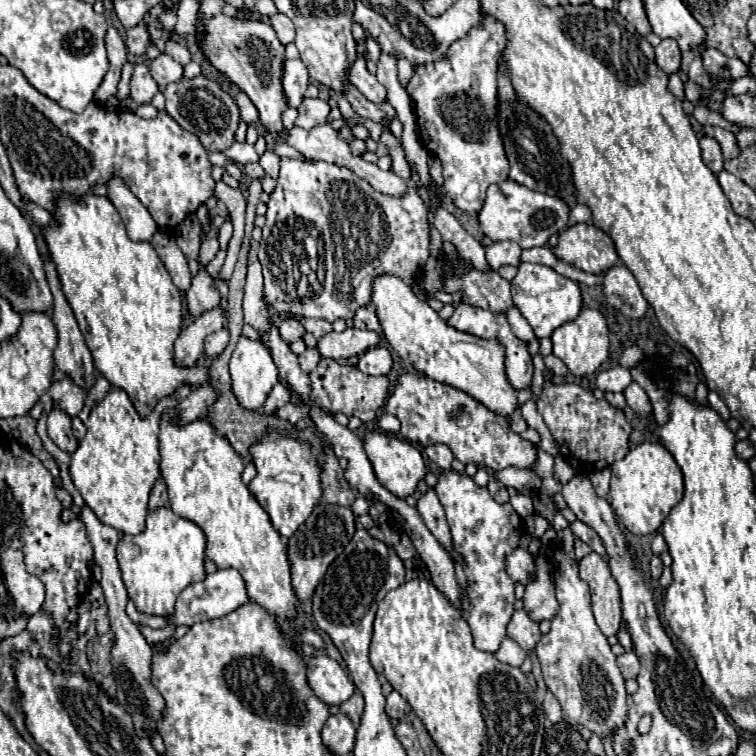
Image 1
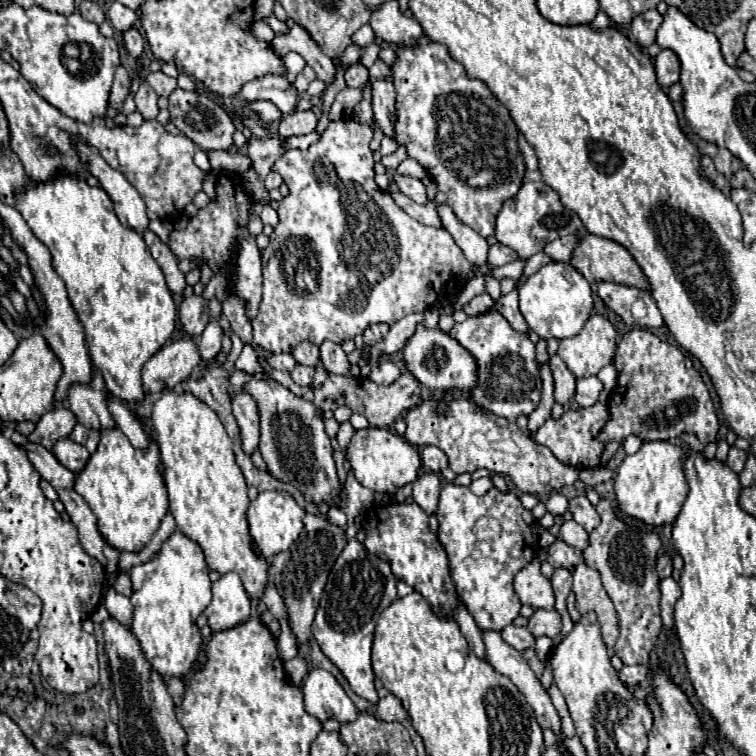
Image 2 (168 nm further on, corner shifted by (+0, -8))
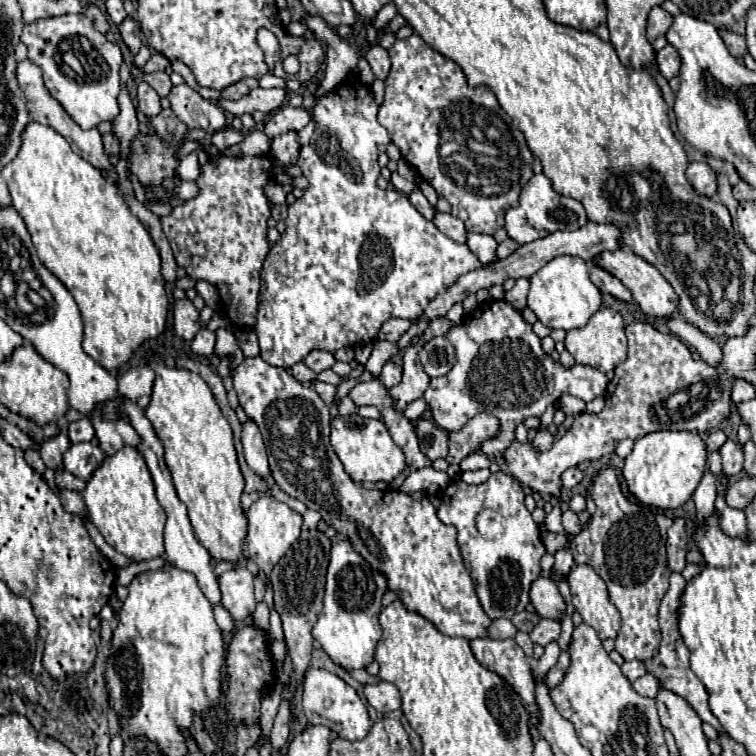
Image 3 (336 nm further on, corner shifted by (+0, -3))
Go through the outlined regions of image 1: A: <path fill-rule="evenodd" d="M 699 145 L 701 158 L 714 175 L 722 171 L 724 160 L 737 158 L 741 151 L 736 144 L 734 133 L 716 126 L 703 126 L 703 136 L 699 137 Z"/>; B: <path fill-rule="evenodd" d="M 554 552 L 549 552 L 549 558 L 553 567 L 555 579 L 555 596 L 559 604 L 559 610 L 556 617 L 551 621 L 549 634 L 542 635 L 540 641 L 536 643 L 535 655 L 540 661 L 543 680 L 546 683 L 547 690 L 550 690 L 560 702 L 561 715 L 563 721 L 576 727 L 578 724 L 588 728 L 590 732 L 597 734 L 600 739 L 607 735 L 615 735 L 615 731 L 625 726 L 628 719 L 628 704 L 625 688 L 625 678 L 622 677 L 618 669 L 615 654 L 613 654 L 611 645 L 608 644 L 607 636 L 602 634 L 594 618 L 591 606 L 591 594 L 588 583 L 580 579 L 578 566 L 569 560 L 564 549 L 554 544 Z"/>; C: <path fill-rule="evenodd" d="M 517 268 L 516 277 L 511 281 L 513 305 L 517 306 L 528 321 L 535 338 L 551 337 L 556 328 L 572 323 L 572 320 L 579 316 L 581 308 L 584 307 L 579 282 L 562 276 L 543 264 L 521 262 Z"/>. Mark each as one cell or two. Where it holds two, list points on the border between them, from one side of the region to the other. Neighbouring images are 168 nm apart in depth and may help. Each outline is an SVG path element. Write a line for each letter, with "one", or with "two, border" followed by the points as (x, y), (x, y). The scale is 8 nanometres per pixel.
A: two, border (703, 135), (709, 135), (716, 142), (721, 149), (724, 159)
B: one
C: one

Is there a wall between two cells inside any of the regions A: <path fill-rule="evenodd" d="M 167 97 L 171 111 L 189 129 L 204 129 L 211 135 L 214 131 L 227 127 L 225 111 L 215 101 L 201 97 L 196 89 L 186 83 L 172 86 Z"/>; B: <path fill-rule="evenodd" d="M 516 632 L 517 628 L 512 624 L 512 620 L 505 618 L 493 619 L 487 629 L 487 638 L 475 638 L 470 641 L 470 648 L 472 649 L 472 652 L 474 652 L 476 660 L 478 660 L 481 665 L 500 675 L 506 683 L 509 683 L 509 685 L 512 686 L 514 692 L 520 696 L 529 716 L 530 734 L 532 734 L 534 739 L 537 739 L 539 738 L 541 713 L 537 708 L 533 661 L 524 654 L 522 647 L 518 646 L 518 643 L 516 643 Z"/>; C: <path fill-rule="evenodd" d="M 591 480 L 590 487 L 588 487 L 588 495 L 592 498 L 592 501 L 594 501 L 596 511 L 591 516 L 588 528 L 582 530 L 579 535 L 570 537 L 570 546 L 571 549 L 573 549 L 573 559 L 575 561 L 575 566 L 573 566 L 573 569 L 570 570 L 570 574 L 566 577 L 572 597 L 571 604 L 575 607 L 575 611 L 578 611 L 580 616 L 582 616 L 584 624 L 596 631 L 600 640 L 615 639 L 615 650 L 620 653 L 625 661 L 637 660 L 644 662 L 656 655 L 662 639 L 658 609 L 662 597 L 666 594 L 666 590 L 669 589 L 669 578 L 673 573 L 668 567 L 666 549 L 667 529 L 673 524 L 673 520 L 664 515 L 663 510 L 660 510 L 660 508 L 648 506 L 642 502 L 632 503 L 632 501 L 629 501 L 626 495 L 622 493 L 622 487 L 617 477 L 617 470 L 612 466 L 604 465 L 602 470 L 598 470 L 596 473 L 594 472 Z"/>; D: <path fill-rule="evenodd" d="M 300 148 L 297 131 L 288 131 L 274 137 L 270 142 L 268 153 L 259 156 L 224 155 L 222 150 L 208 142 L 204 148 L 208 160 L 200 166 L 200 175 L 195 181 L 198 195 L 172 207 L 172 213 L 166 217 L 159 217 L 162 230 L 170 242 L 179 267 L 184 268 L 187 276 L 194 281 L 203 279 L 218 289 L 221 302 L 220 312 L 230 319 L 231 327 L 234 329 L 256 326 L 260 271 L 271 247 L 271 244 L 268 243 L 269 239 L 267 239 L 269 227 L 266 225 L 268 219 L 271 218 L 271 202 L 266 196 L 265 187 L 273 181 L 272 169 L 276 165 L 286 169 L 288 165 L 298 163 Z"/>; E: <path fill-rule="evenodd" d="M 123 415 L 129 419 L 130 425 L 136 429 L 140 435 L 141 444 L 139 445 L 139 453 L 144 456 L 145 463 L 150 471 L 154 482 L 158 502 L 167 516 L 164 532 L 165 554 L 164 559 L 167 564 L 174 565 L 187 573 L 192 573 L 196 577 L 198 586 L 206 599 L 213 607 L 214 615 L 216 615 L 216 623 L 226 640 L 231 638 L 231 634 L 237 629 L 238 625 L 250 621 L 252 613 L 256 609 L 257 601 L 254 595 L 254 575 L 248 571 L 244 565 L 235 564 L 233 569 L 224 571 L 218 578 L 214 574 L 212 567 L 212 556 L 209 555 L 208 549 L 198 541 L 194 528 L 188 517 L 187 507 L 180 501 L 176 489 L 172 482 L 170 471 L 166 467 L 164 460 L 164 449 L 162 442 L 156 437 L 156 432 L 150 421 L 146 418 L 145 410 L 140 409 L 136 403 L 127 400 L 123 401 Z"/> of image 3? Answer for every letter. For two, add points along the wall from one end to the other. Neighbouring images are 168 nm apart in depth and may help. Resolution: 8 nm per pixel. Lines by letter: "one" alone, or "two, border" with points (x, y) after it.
A: one
B: two, border (487, 638), (501, 639), (514, 638)
C: two, border (575, 564), (587, 564), (606, 585), (607, 597), (620, 618), (615, 638)
D: one
E: two, border (217, 578), (220, 602), (238, 624)

